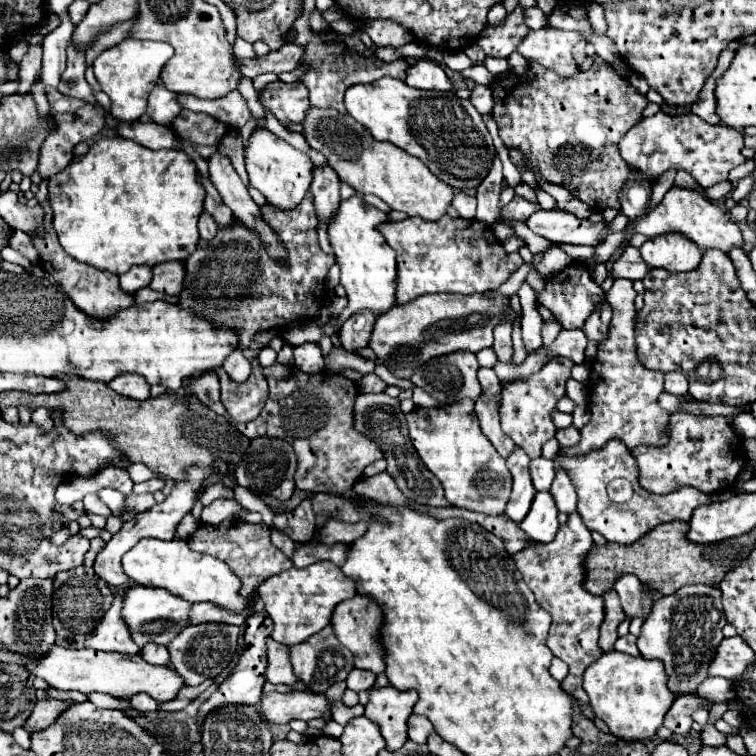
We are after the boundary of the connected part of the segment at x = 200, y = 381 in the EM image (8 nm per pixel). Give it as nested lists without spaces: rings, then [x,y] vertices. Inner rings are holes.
[[[206,371],[198,377],[188,379],[188,389],[210,409],[214,409],[218,415],[230,419],[230,415],[224,411],[224,405],[220,403],[220,385],[214,371]]]

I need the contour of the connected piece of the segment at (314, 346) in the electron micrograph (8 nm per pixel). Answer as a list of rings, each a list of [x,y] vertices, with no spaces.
[[[302,343],[294,347],[294,367],[306,373],[324,371],[324,359],[318,343]]]

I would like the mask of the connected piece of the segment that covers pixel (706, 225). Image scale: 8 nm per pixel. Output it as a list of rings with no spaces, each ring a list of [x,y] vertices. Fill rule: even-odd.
[[[676,185],[644,217],[626,225],[626,229],[618,231],[620,239],[624,239],[626,231],[642,233],[646,237],[658,237],[666,231],[678,231],[678,233],[686,235],[688,239],[692,239],[696,245],[700,245],[702,251],[704,249],[722,249],[724,253],[728,253],[730,247],[734,247],[734,245],[740,247],[742,245],[742,235],[740,235],[740,229],[738,229],[736,221],[732,221],[718,205],[714,205],[702,193],[698,193],[694,189],[682,189],[682,187],[676,187]]]

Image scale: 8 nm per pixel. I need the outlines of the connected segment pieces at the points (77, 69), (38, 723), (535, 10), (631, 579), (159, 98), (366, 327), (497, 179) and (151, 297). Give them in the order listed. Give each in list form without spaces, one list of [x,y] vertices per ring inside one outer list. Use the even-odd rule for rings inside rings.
[[[70,41],[70,45],[68,45],[68,67],[62,73],[58,91],[66,97],[76,97],[76,99],[82,99],[90,105],[98,105],[98,101],[92,93],[92,87],[84,79],[84,69],[86,69],[84,67],[84,53],[76,51],[72,41]]]
[[[42,689],[36,690],[36,697],[38,699],[38,703],[36,703],[36,707],[34,707],[34,711],[32,711],[32,715],[28,717],[28,721],[26,721],[26,725],[24,725],[24,729],[26,731],[34,731],[34,729],[44,729],[46,725],[50,725],[50,721],[66,707],[66,705],[70,705],[70,703],[64,703],[64,701],[58,701],[58,699],[52,699],[52,697],[48,697]]]
[[[532,6],[524,11],[524,23],[528,28],[538,30],[547,25],[547,18],[537,6]]]
[[[624,573],[614,581],[614,589],[620,595],[622,609],[628,617],[644,617],[644,613],[638,613],[638,585],[638,577],[630,573]]]
[[[156,87],[150,93],[146,113],[150,115],[150,119],[154,123],[158,123],[158,125],[170,125],[180,111],[182,111],[182,107],[176,103],[176,95],[174,93],[170,93],[170,91],[162,89],[162,87]]]
[[[364,309],[360,313],[354,313],[340,329],[338,337],[342,341],[342,347],[346,351],[354,351],[360,347],[368,345],[370,333],[372,333],[372,325],[376,321],[376,315],[370,309]]]
[[[496,155],[494,165],[490,169],[490,173],[482,179],[482,183],[476,189],[476,199],[478,199],[478,209],[474,219],[484,223],[484,225],[494,225],[500,219],[500,191],[502,191],[502,163]]]
[[[150,287],[142,288],[133,293],[135,304],[143,304],[156,300],[165,300],[167,302],[178,303],[178,296],[167,296],[152,290]]]

